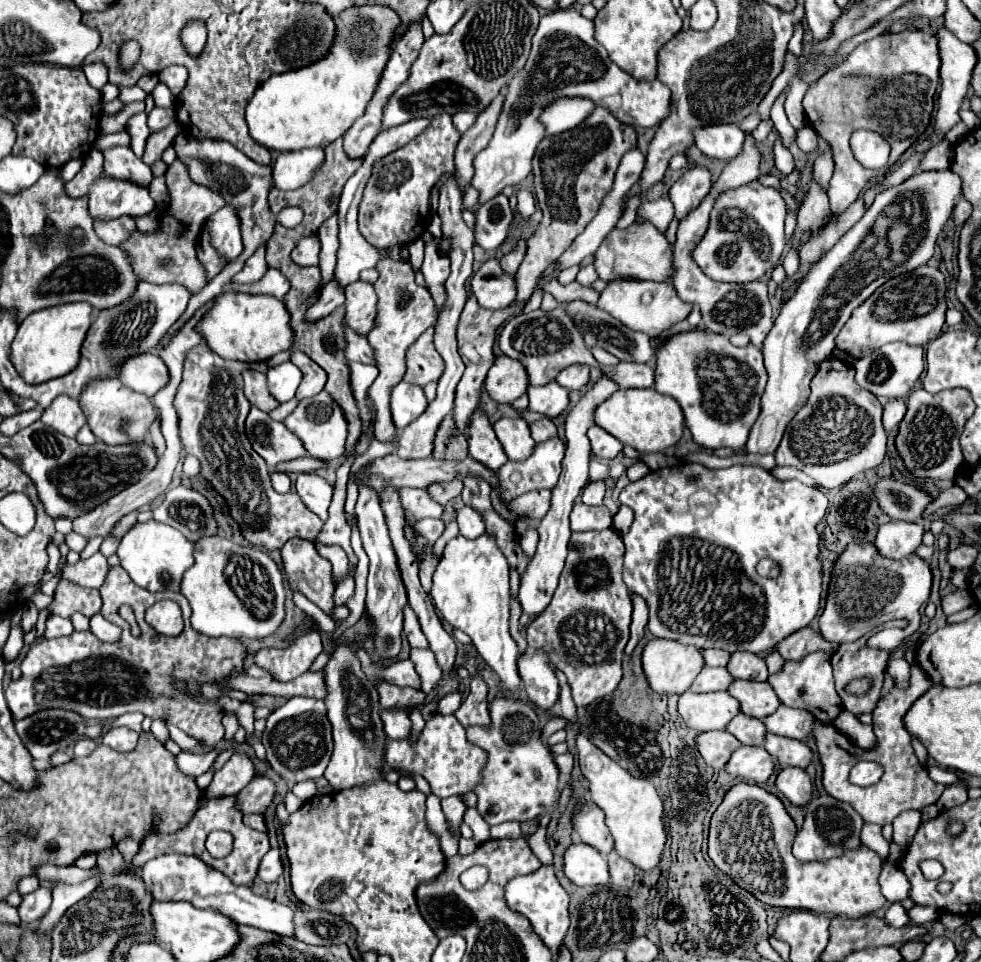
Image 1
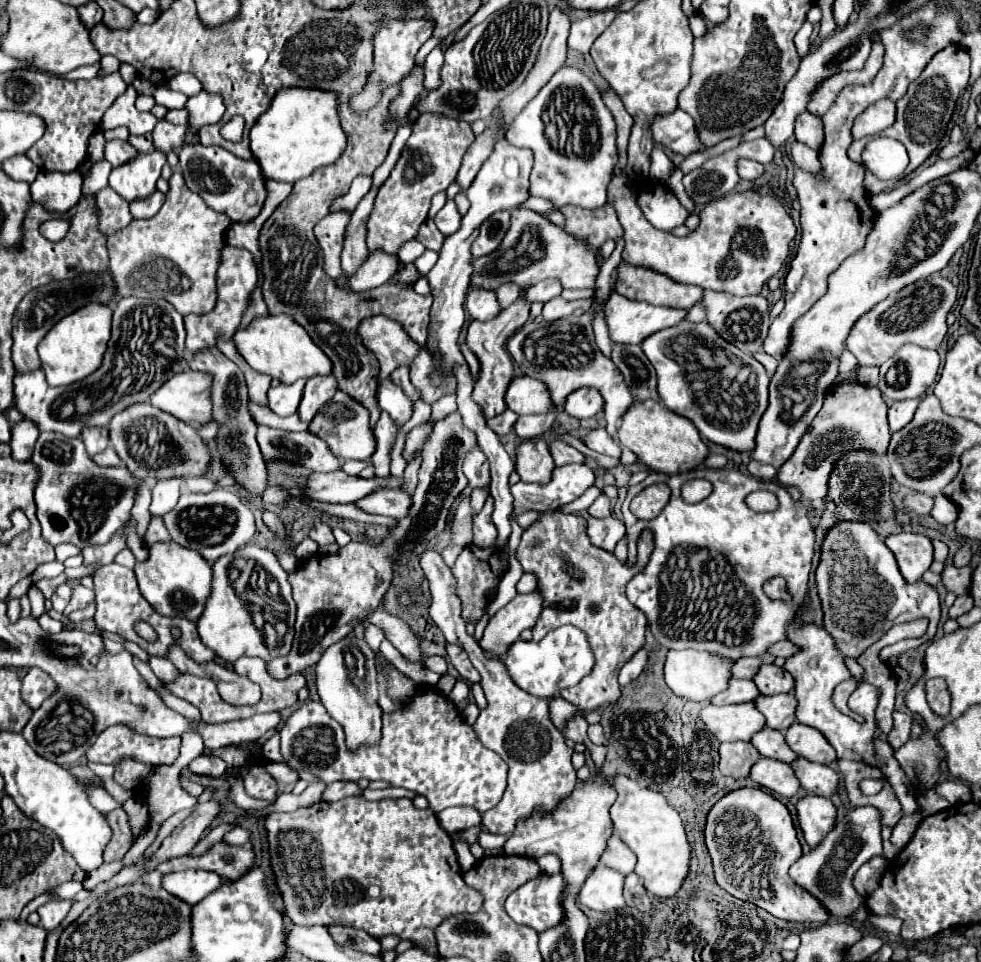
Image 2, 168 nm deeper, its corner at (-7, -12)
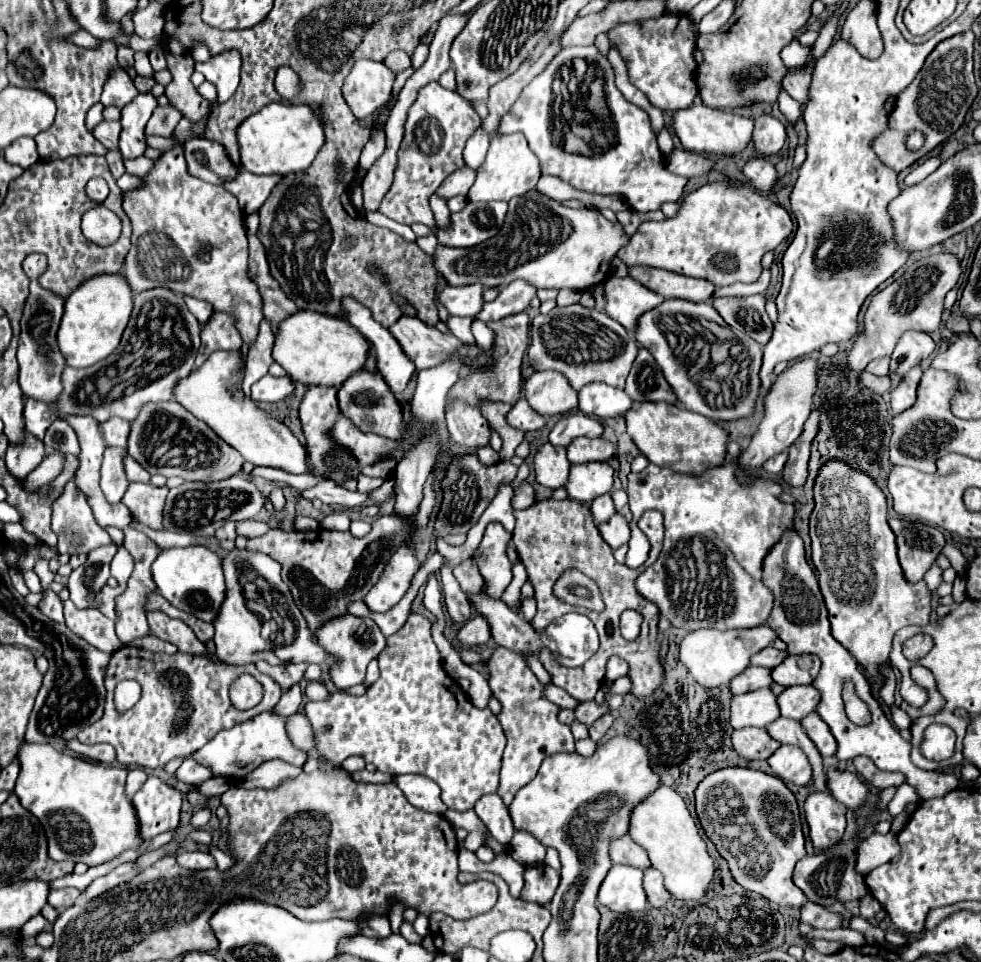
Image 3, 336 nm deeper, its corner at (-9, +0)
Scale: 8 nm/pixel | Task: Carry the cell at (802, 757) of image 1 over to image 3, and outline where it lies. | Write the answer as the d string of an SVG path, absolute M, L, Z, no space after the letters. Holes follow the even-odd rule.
M830 766L830 768L826 768L826 776L828 776L830 794L838 802L842 802L846 808L856 808L856 806L864 804L868 786L864 782L860 782L856 774Z

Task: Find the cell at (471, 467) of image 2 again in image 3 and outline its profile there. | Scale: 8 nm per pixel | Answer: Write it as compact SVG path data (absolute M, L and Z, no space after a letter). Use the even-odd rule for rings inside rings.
M452 402L446 410L446 422L452 440L470 454L490 444L490 426L478 408L464 402Z

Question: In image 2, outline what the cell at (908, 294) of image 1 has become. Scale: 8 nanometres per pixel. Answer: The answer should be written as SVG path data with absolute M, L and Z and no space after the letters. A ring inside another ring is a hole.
M928 276L916 284L904 286L900 292L882 300L872 312L864 314L850 330L846 348L856 356L857 366L850 373L839 374L834 386L856 382L856 372L862 366L882 366L904 344L918 344L936 350L946 336L946 314L956 302L956 286L944 276Z

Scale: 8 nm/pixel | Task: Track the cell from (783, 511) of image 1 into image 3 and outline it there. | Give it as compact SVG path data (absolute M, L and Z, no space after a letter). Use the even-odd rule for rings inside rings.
M724 462L718 468L708 468L702 474L682 474L668 468L658 468L648 464L642 472L628 474L628 506L632 512L629 522L631 537L625 564L638 568L647 560L649 543L646 536L637 527L638 518L644 510L658 510L664 516L664 548L658 560L646 568L636 578L636 590L658 606L660 616L668 618L672 626L684 630L742 630L762 626L774 606L774 596L770 588L762 584L762 562L772 546L776 546L786 530L794 528L796 508L780 500L784 488L766 478L756 478L754 484L740 484L736 476L736 462Z

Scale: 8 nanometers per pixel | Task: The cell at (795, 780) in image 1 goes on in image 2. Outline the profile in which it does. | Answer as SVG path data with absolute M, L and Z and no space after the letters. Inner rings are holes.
M808 794L798 804L798 822L810 848L816 848L836 824L836 808L828 798Z

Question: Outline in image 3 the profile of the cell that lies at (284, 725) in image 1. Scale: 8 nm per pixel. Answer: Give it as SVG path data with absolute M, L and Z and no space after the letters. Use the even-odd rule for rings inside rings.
M408 616L406 624L396 632L392 634L388 640L386 640L386 648L380 652L378 656L378 662L380 662L380 678L378 682L374 682L370 686L370 690L364 694L364 696L350 696L346 692L332 692L326 700L320 700L320 702L306 702L304 706L304 712L306 712L306 718L310 720L310 726L314 730L314 744L316 744L316 752L324 758L328 758L334 766L340 766L346 758L350 756L362 756L366 762L372 762L380 772L386 772L390 776L398 776L398 774L422 774L422 776L428 776L432 778L440 790L442 790L442 802L452 808L452 810L458 810L458 812L464 812L464 810L470 810L474 806L474 802L484 796L484 794L494 794L496 788L498 788L498 774L500 774L500 760L502 760L502 752L504 752L504 746L506 746L506 736L496 720L496 716L484 708L484 710L478 710L470 704L466 692L444 672L442 668L442 660L440 660L440 654L438 654L438 648L432 640L432 634L430 634L430 622L422 616Z

